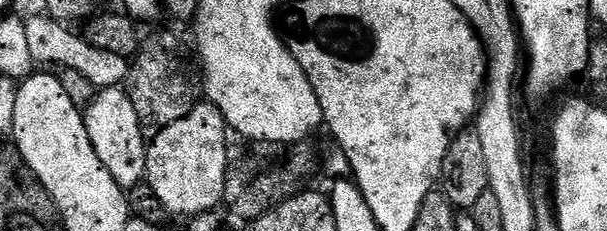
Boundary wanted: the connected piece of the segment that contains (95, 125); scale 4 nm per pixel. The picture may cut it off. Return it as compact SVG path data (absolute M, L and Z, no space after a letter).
M121 87L98 90L97 96L89 107L84 108L83 114L87 137L91 137L91 145L95 153L99 153L99 161L103 161L107 173L115 177L122 189L130 189L137 182L142 182L147 165L147 135L139 121L139 113L135 113L135 105L131 105L128 90Z

